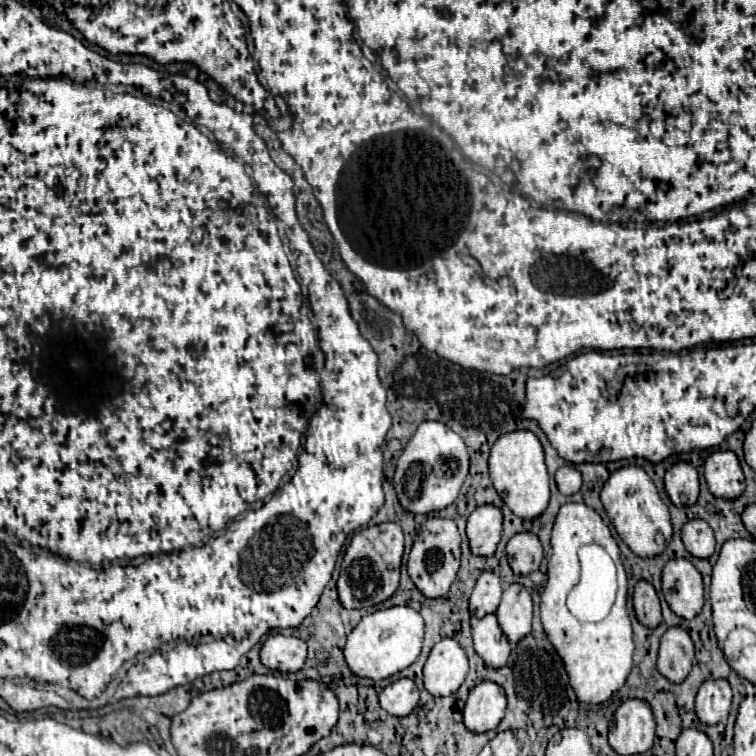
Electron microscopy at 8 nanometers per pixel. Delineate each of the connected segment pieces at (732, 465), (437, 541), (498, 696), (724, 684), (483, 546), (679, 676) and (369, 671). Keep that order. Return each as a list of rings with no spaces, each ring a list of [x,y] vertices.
[[[715,451],[705,459],[705,481],[715,497],[735,499],[745,489],[743,471],[733,451]]]
[[[429,517],[417,531],[413,549],[409,553],[409,563],[407,563],[409,577],[413,579],[417,589],[425,597],[445,595],[457,577],[459,561],[461,561],[461,537],[455,521],[447,517]]]
[[[481,681],[469,691],[469,699],[463,709],[463,723],[475,733],[497,729],[505,715],[505,707],[505,689],[493,681]]]
[[[707,679],[695,697],[697,717],[703,725],[715,725],[729,715],[731,685],[727,679]]]
[[[479,505],[467,519],[467,537],[473,555],[493,555],[503,529],[503,513],[495,505]]]
[[[675,625],[665,631],[661,637],[661,647],[659,647],[659,659],[657,659],[657,669],[673,683],[681,683],[687,673],[691,671],[695,659],[695,647],[689,637],[689,633]]]
[[[393,605],[377,609],[365,615],[359,625],[347,635],[345,643],[345,661],[349,669],[359,677],[369,677],[373,681],[391,677],[401,669],[409,667],[421,651],[423,645],[423,617],[417,609],[409,605]]]

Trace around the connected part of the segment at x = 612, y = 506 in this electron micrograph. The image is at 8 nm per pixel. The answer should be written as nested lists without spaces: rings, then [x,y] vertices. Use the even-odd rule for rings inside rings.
[[[627,465],[627,467],[613,471],[609,475],[607,483],[603,485],[601,501],[607,509],[607,515],[613,523],[613,527],[617,529],[619,537],[627,543],[627,547],[635,555],[653,557],[653,555],[659,555],[667,547],[667,543],[673,535],[671,521],[669,521],[669,509],[661,501],[655,483],[651,481],[651,477],[645,473],[643,467]]]

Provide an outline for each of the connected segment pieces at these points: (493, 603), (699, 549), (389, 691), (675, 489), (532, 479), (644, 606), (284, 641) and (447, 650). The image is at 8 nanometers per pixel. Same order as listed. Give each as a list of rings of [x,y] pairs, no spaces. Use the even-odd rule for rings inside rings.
[[[485,571],[479,575],[475,589],[469,597],[469,611],[475,617],[483,617],[487,613],[495,613],[501,601],[501,579],[493,571]]]
[[[693,519],[683,525],[681,541],[693,557],[705,559],[705,557],[713,555],[713,551],[715,551],[713,529],[707,525],[707,521],[701,521],[701,519]]]
[[[403,677],[403,679],[393,681],[379,695],[381,707],[387,713],[395,715],[395,717],[409,715],[415,709],[417,701],[419,701],[419,689],[413,683],[413,679],[409,679],[409,677]]]
[[[687,461],[675,463],[665,473],[665,491],[669,493],[673,505],[677,507],[693,505],[699,495],[699,475],[695,467]]]
[[[517,429],[513,433],[503,433],[491,449],[489,475],[501,495],[503,503],[523,519],[539,517],[549,503],[549,475],[545,465],[545,453],[537,435],[529,429]]]
[[[641,579],[637,585],[635,585],[635,591],[633,591],[633,609],[635,609],[635,615],[637,619],[645,625],[645,627],[651,627],[655,629],[659,623],[661,623],[661,607],[659,607],[659,597],[657,597],[657,591],[655,587]]]
[[[269,635],[261,647],[261,663],[269,669],[283,673],[295,673],[307,659],[307,643],[301,637]]]
[[[445,637],[429,653],[423,667],[423,683],[431,695],[451,695],[465,681],[469,661],[459,641]]]

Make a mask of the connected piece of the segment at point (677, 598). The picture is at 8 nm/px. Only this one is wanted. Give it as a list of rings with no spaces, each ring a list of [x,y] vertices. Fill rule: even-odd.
[[[669,559],[663,567],[663,595],[669,607],[685,619],[693,619],[703,607],[703,579],[697,567],[685,559]]]

